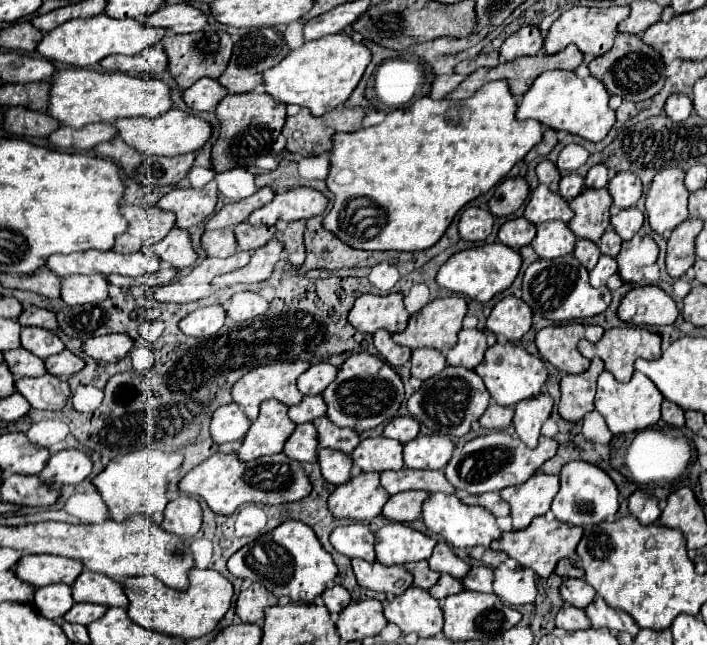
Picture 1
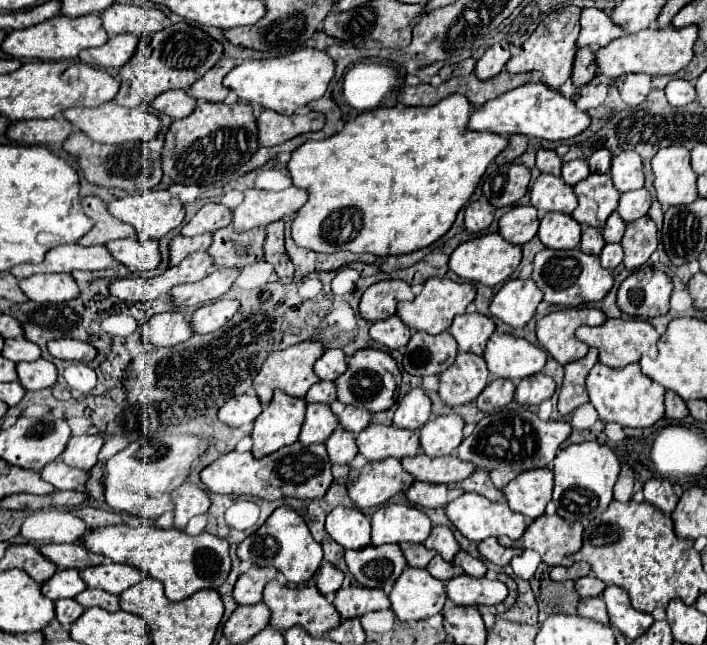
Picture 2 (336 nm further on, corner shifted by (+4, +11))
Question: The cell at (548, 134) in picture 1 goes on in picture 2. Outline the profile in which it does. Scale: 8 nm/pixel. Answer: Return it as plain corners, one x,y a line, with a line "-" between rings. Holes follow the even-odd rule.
510,135
510,143
508,143
508,147
496,157
496,163
498,163
498,165
512,163
512,161
518,159
522,153
526,153
526,149
528,149
528,137

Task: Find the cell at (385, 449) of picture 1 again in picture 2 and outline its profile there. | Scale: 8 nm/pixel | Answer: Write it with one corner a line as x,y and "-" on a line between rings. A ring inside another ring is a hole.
370,423
356,439
360,453
368,461
382,461
386,457
412,457
418,453
418,433
398,429
394,425
374,425

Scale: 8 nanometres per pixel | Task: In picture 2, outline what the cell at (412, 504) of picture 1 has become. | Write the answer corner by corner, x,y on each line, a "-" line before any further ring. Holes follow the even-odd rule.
416,481
406,491
406,499
414,507
442,507
450,501
450,489
446,485
434,485
434,483
422,483

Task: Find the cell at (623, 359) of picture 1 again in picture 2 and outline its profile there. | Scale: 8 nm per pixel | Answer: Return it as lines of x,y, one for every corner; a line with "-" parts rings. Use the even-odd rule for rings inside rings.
608,319
604,325
598,327
580,327
576,329
578,341
584,341
588,347
598,349
600,363
608,367
626,367
630,363
638,363
642,353
648,353
650,357
658,355
658,339
660,335
648,321
634,321
634,319

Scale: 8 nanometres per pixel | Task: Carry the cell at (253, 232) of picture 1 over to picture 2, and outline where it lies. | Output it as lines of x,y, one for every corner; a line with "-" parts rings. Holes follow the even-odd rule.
228,225
214,233
214,243
208,249
208,253
214,257
214,265
242,269
264,257
264,251
262,251
264,241
266,241
264,227
236,233
234,227

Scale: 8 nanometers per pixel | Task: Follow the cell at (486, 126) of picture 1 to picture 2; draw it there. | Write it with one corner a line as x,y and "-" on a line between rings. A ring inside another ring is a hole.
450,95
446,99
442,99
440,103
432,105
432,107
402,107
402,105
394,105
394,107
376,107
372,111
360,113
356,119
348,121
344,125
344,129
328,139
322,141
306,141
304,145
300,145
294,153
292,159
288,161
288,171
292,175
292,183
296,187
304,187
308,191
308,201
306,205
298,211
294,223
292,223
292,237
298,245
306,247
306,249
314,249
314,251
322,251
322,253
336,253
336,251
352,251
352,253
372,253
378,257
389,255
401,255
418,251
428,247
430,243
434,243
436,239
440,239
454,223
456,213
462,209
462,205
472,197
474,189
478,187
482,175
486,173
488,165
506,149
508,145
508,137
504,135
496,135
496,133
482,133
482,131
470,131
468,129
468,121
472,115
472,103
462,97
462,95

